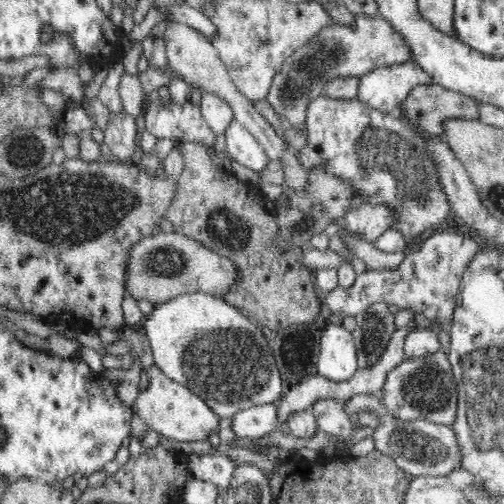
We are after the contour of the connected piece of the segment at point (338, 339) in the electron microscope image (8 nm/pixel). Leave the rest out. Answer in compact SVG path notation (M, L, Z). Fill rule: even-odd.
M327 322L320 338L318 374L332 382L344 382L358 370L358 359L353 333L342 324Z

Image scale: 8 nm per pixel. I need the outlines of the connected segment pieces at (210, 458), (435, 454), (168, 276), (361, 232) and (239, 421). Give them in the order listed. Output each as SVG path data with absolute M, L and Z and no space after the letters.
M218 451L204 455L193 453L188 458L187 466L192 478L218 486L219 494L224 496L233 478L233 460Z
M375 393L352 395L343 408L349 416L357 415L358 412L369 412L378 417L380 426L374 429L373 436L376 450L394 459L398 468L410 476L448 476L463 463L463 448L461 448L459 434L451 425L436 424L427 420L401 422L391 418L385 401Z
M174 231L160 232L147 236L132 247L125 289L137 301L150 300L157 307L180 295L210 293L222 298L235 286L239 276L238 264L234 264L230 257L202 246L189 236Z
M363 203L358 208L349 209L343 218L352 233L372 244L376 244L379 236L395 223L389 204Z
M257 403L242 408L232 417L230 429L236 438L257 441L280 426L278 408L273 403Z

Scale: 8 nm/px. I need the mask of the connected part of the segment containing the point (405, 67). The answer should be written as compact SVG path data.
M415 62L390 67L378 67L359 77L357 99L385 114L398 111L412 88L432 83Z

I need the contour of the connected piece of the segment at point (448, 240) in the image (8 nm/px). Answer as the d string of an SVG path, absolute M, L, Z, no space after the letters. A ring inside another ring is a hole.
M429 232L418 252L407 251L404 260L394 270L368 269L366 272L358 271L356 280L350 288L339 288L332 290L327 296L327 306L330 313L336 316L356 316L359 312L366 310L374 303L385 302L397 304L399 310L409 308L414 313L423 314L432 324L435 331L448 331L452 326L453 312L458 308L457 296L459 293L461 274L468 265L469 260L477 251L477 241L474 235L448 234L448 232Z

